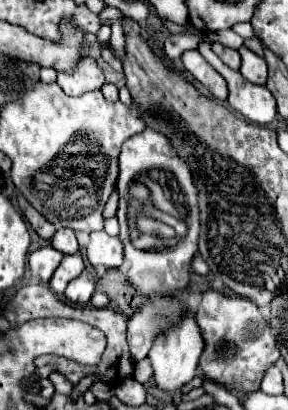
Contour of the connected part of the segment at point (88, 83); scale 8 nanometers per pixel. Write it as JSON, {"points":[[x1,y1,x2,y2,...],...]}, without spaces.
{"points":[[87,57,85,65,79,65,75,71,71,73,59,73,57,77,57,85,67,93,67,95,83,95,87,91,93,89,101,89,101,85,105,83,103,71,97,65,97,59]]}

